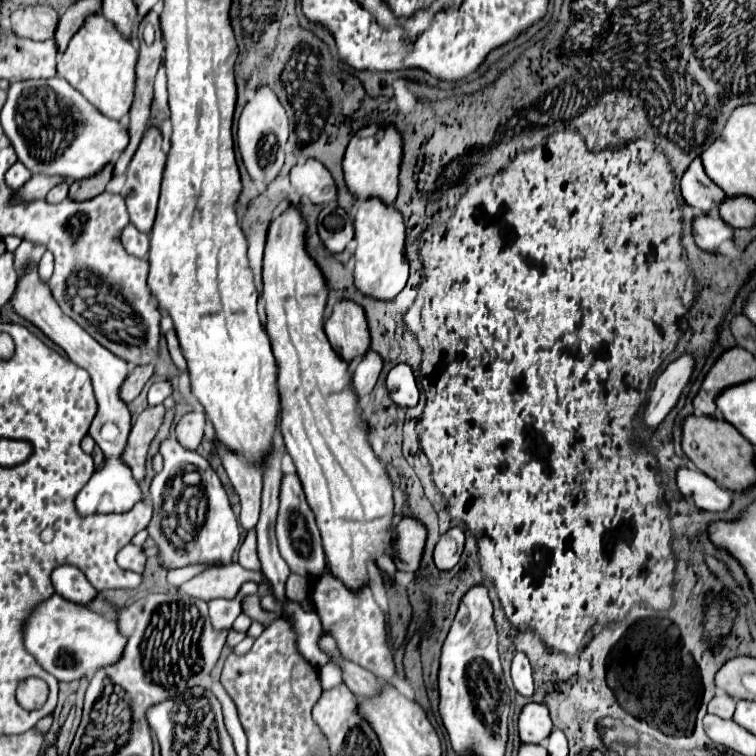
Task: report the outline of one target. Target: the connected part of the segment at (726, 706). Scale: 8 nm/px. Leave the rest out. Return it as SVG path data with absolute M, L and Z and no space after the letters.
M718 692L710 704L708 704L708 712L710 714L716 714L720 718L732 718L734 716L734 708L736 708L736 702L732 696L724 694L724 692Z

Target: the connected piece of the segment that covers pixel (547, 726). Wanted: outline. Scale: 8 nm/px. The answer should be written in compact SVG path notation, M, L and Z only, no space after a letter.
M530 702L524 706L520 720L518 720L518 730L520 730L520 740L524 744L542 744L550 732L552 732L552 720L550 712L544 704Z

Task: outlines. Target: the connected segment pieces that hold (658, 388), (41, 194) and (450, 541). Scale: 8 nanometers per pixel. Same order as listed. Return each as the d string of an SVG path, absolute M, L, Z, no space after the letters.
M684 354L674 360L656 380L656 386L650 392L650 400L644 406L644 426L654 430L666 414L676 406L682 390L692 380L696 360L692 354Z
M36 174L30 178L30 182L26 182L20 190L16 190L16 194L22 200L44 200L48 190L52 190L56 184L68 182L66 176L44 176L44 174Z
M458 528L446 532L440 542L436 544L436 550L434 550L434 564L438 566L438 570L452 570L458 560L460 560L460 554L464 548L458 546L458 534L456 534Z

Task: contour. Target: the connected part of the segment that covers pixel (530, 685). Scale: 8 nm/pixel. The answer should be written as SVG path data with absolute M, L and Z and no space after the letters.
M518 652L512 660L512 682L518 694L522 696L532 696L534 692L534 678L532 678L532 666L526 658L526 654Z

